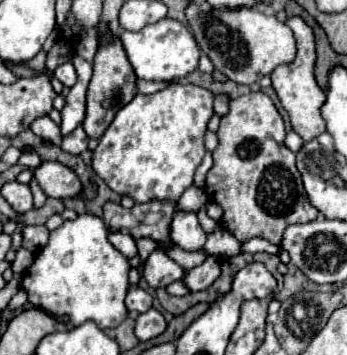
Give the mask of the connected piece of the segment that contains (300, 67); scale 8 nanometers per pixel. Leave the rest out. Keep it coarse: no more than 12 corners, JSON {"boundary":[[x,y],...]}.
{"boundary":[[300,17],[294,61],[272,71],[272,87],[304,141],[326,131],[326,95],[314,79],[314,35]]}

